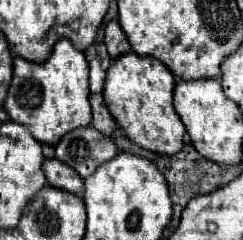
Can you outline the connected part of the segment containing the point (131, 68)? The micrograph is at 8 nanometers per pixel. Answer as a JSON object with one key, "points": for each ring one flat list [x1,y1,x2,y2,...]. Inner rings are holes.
{"points":[[126,53,124,57,112,61,102,95,112,117,132,143,158,155,176,155,184,147,186,129,172,105,174,85,174,75,164,63,154,57]]}

